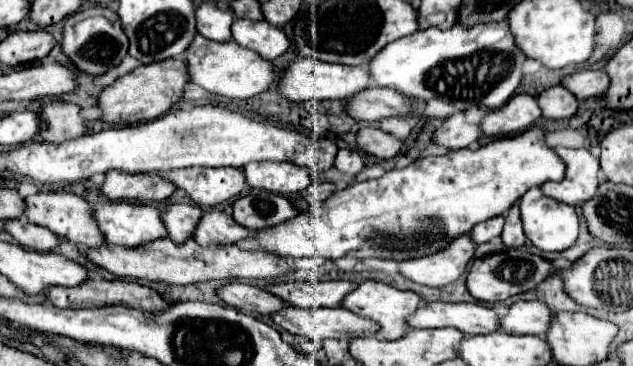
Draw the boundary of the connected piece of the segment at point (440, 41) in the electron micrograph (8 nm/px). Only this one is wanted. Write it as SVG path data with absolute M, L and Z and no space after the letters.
M505 20L477 24L469 30L455 24L449 30L417 30L387 44L373 56L373 62L369 62L369 74L375 86L393 88L411 100L429 100L437 96L449 100L461 112L473 106L497 110L517 90L525 60Z

